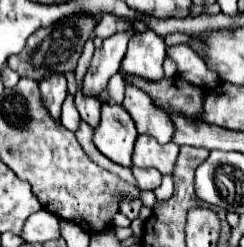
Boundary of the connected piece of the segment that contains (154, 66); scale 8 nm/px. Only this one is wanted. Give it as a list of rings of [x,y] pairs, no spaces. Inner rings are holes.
[[[153,30],[137,32],[129,40],[129,48],[121,62],[121,70],[125,70],[127,76],[141,76],[145,80],[159,82],[163,78],[163,60],[165,60],[163,38]]]

